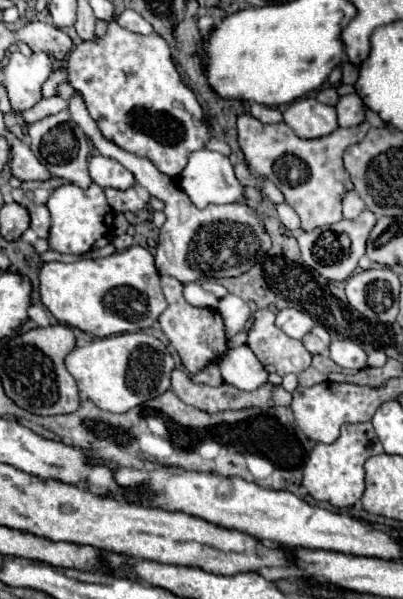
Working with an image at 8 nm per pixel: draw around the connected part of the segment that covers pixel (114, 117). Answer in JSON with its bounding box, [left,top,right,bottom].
[68,20,210,178]

